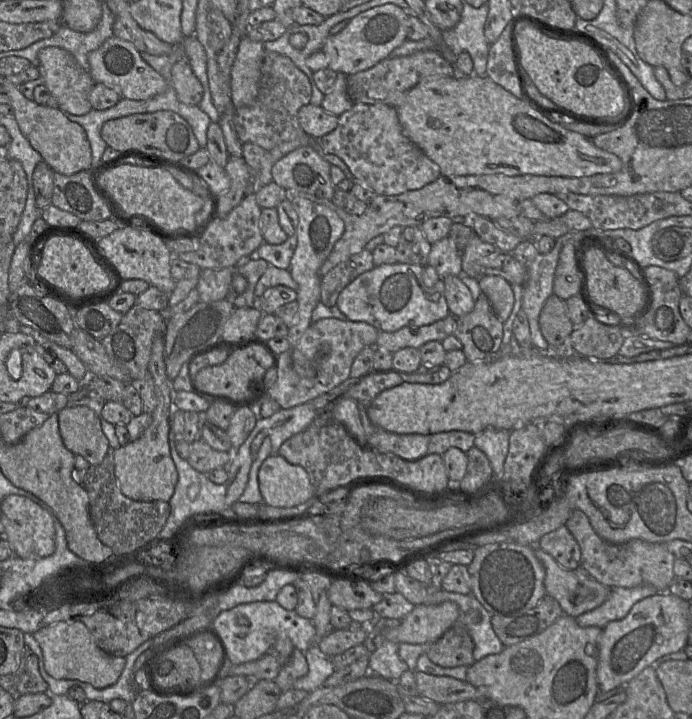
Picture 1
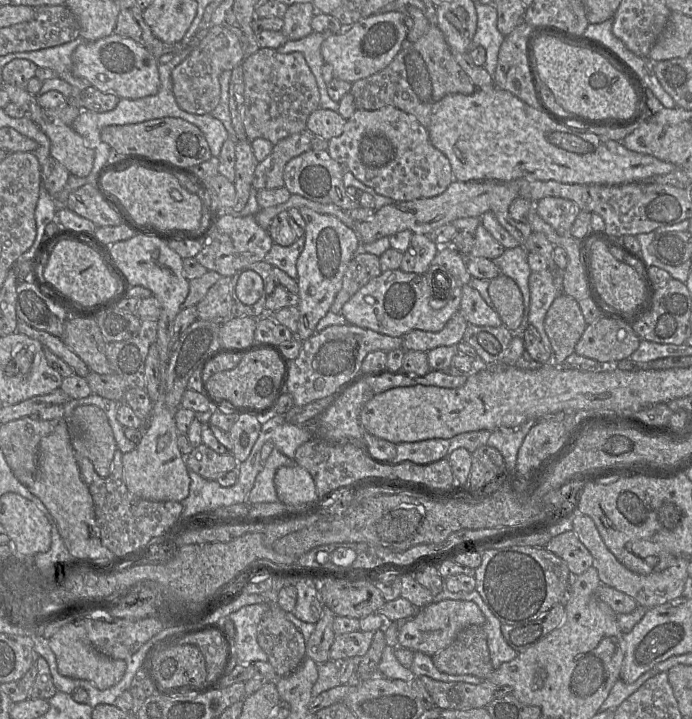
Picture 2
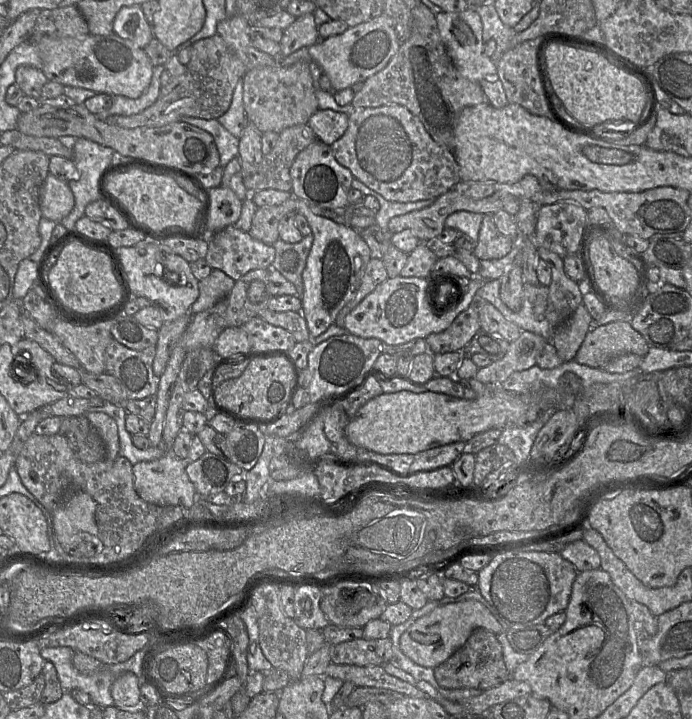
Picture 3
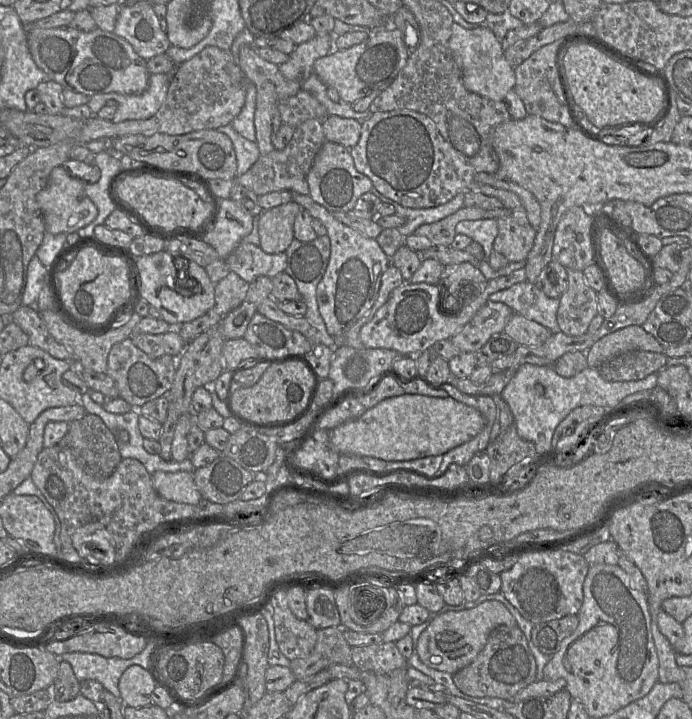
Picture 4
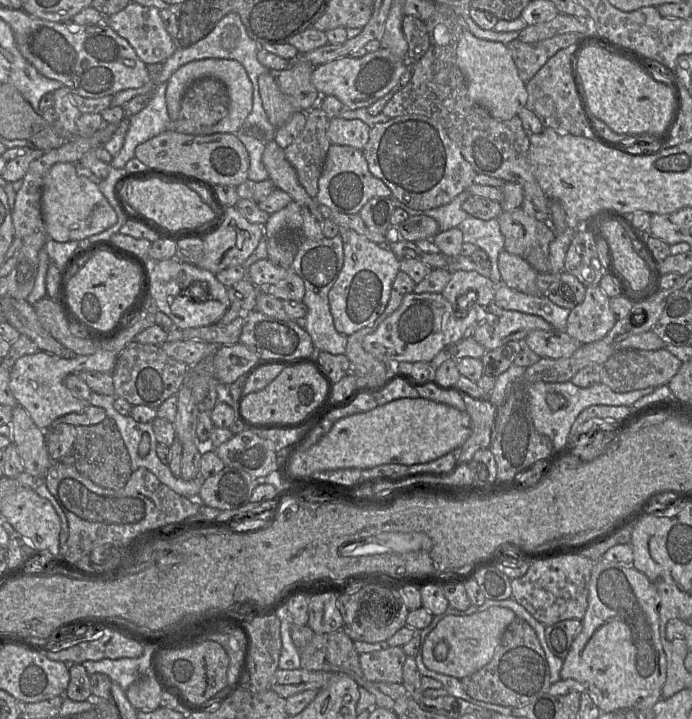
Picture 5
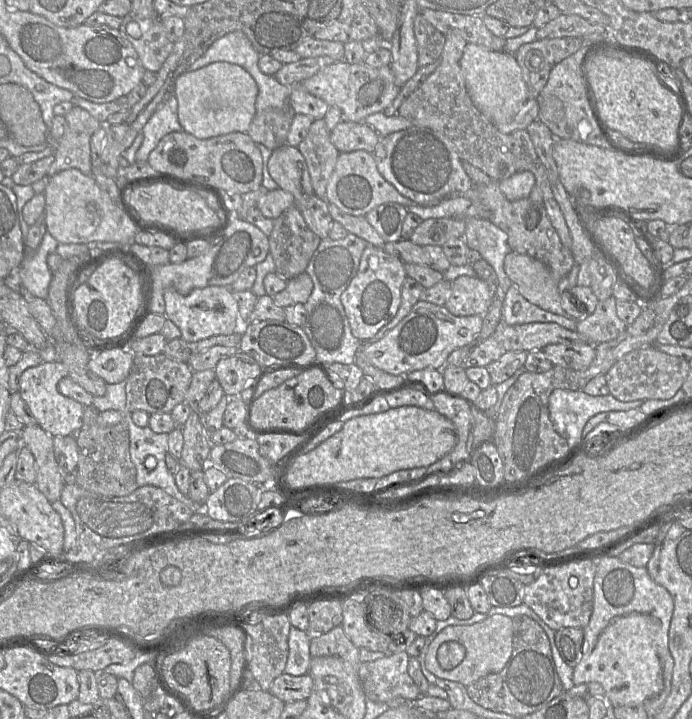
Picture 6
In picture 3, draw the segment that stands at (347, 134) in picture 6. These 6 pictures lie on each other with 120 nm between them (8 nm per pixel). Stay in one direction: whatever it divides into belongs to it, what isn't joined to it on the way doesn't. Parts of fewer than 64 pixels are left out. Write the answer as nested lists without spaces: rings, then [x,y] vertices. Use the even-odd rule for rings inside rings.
[[[318,109],[309,119],[308,125],[319,141],[327,145],[333,144],[346,132],[349,125],[349,115],[332,109]]]

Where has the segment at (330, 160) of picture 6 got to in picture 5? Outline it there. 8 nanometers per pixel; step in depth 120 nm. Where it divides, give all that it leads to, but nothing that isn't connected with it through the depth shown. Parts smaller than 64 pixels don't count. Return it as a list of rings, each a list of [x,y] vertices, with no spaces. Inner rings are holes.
[[[315,106],[306,112],[305,127],[296,139],[284,148],[285,157],[294,167],[300,184],[308,195],[316,198],[318,181],[331,142],[327,137],[329,118],[319,107]]]

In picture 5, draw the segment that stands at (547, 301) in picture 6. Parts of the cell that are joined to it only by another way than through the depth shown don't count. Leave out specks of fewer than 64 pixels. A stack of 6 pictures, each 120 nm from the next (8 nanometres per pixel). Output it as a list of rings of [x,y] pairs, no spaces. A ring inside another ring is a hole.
[[[505,250],[498,256],[498,269],[503,284],[524,294],[538,295],[538,272],[523,258]]]

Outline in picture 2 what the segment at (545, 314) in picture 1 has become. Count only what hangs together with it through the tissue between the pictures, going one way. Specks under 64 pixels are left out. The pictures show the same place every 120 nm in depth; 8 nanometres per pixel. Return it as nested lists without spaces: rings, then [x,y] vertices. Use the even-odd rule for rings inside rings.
[[[559,294],[544,319],[544,329],[551,343],[556,366],[562,366],[564,360],[575,352],[575,346],[586,326],[578,301],[566,294]]]

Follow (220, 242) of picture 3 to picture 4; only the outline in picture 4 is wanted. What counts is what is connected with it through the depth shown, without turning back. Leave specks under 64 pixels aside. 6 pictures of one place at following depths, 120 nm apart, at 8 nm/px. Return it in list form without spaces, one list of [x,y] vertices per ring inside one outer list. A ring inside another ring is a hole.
[[[243,241],[224,261],[232,272],[248,283],[259,276],[273,278],[287,266],[285,252],[268,254],[259,246]]]

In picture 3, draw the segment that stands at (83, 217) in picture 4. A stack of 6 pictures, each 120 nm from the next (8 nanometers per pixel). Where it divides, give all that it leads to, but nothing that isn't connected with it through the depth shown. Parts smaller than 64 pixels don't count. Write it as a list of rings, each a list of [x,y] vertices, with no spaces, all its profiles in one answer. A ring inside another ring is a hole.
[[[48,174],[39,190],[42,217],[60,223],[72,211],[74,203],[68,182]]]

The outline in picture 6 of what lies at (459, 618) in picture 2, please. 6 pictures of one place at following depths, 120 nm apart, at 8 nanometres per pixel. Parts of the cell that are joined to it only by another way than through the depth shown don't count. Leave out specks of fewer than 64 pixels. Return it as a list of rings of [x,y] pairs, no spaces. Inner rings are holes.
[[[494,614],[471,625],[445,627],[430,643],[425,665],[438,678],[459,682],[467,687],[488,674],[502,671],[512,650],[513,618]]]

